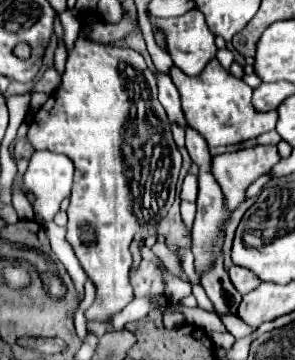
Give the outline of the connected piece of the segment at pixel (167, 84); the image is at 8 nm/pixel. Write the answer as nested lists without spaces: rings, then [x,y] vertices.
[[[155,71],[155,75],[157,75],[157,81],[159,81],[159,101],[161,101],[167,117],[169,117],[169,123],[175,123],[181,129],[185,129],[187,127],[185,115],[183,115],[183,109],[181,109],[181,103],[179,103],[179,93],[177,93],[171,77],[165,75],[165,73],[157,73],[157,71]]]

